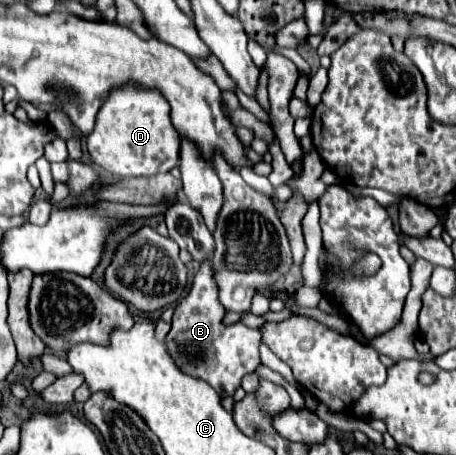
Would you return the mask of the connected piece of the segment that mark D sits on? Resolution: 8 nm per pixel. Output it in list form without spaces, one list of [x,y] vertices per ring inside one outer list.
[[[128,82],[124,86],[118,86],[108,94],[104,104],[98,110],[94,130],[86,136],[86,148],[90,152],[90,158],[94,164],[100,164],[100,168],[120,176],[152,176],[156,172],[170,172],[178,164],[180,154],[180,134],[176,134],[176,128],[170,120],[170,106],[164,102],[162,94],[158,90],[146,90],[144,86],[138,86],[136,82]]]

